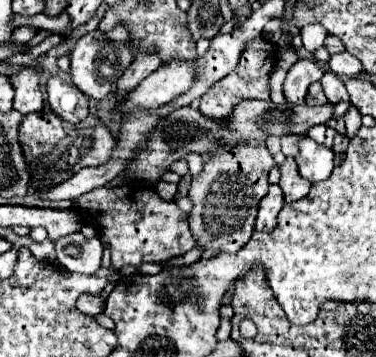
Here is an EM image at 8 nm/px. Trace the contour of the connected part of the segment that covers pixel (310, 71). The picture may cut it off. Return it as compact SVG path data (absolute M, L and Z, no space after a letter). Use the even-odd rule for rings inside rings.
M297 60L291 70L287 72L283 94L289 104L305 104L307 88L311 82L321 80L323 68L315 60Z

